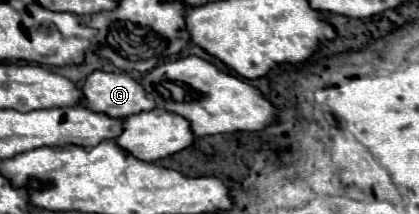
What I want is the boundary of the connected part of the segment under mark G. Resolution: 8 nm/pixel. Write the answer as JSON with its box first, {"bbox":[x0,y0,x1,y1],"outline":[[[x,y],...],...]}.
{"bbox":[82,70,156,118],"outline":[[[98,70],[86,78],[86,82],[82,84],[82,92],[86,96],[86,100],[84,100],[86,108],[90,108],[94,112],[106,112],[108,116],[114,116],[114,118],[126,118],[126,116],[156,108],[154,100],[150,100],[150,96],[146,96],[146,88],[142,88],[142,84],[138,80],[134,80],[130,74],[114,74],[114,72]]]}

